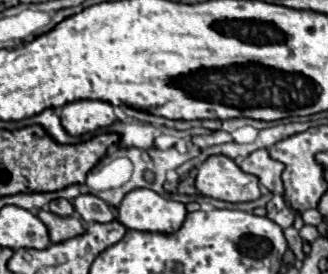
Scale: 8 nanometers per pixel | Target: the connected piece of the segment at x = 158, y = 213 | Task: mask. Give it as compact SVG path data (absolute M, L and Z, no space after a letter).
M136 188L128 192L118 204L116 212L116 220L130 230L166 234L176 232L186 218L186 208L182 202L168 200L148 188Z

